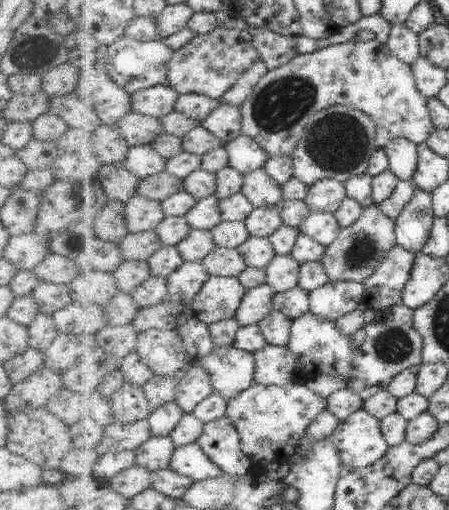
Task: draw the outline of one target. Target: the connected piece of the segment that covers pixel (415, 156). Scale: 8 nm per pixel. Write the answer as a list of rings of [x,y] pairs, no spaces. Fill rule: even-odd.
[[[395,138],[384,148],[390,157],[390,168],[401,180],[413,180],[418,170],[420,145],[407,138]]]

